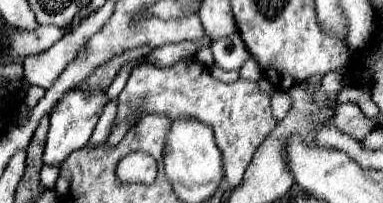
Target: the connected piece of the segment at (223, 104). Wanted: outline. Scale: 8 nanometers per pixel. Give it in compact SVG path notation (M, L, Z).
M183 59L163 69L149 63L137 65L131 71L125 89L117 99L119 113L115 123L121 123L131 113L137 111L141 111L141 115L159 113L167 115L169 119L191 117L207 123L209 127L213 127L215 141L223 153L227 187L235 187L241 183L245 169L251 163L257 147L277 125L271 113L271 93L261 91L257 81L247 81L247 79L237 79L233 83L217 81L209 75L208 69L199 71L201 68L202 66L193 59Z

